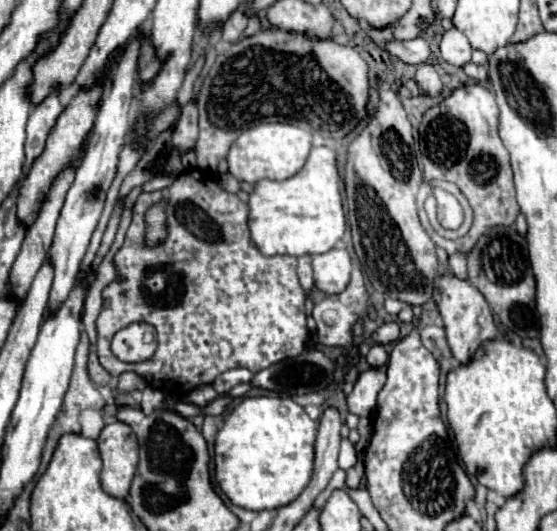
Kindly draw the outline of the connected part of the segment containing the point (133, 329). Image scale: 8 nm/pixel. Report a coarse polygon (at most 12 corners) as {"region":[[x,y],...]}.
{"region":[[132,323],[112,339],[112,353],[146,361],[156,351],[152,325]]}

